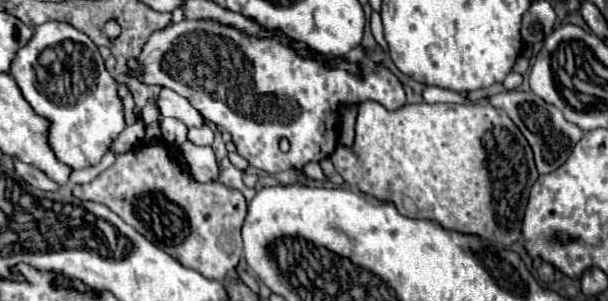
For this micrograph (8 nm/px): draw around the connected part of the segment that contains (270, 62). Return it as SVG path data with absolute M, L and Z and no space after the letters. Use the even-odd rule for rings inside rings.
M180 21L166 29L150 35L142 53L138 55L138 69L128 69L126 75L134 77L146 85L160 85L186 97L194 109L206 119L222 127L232 135L236 153L244 157L252 167L268 173L280 173L290 167L304 167L308 161L322 161L332 155L338 143L340 117L338 107L342 103L362 103L374 99L386 109L394 111L406 103L406 93L402 83L382 67L382 75L366 71L366 75L356 77L342 69L328 69L312 59L298 59L290 47L272 39L254 39L234 27L222 27L214 21ZM248 81L254 81L254 89L248 91ZM280 137L290 141L290 151L282 153L278 149Z

